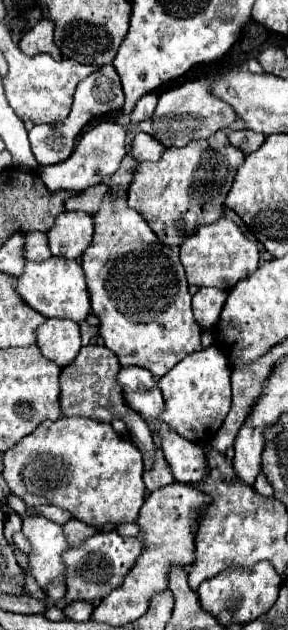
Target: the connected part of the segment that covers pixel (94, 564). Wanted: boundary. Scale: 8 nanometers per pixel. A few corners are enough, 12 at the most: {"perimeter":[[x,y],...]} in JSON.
{"perimeter":[[117,529],[65,549],[67,593],[109,595],[123,583],[143,545]]}

